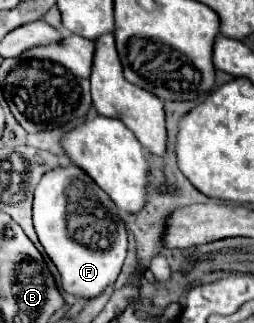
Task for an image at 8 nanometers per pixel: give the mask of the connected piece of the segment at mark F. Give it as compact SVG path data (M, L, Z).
M67 166L67 168L55 168L51 172L47 172L37 190L35 190L35 200L33 200L33 224L35 224L35 232L39 236L39 242L43 244L47 256L51 258L51 262L57 266L59 274L61 274L61 290L67 294L73 294L77 298L97 298L105 292L107 286L115 284L125 254L127 254L127 246L123 236L117 236L107 250L91 250L85 248L81 244L77 244L69 230L67 230L67 186L73 182L75 174L79 172L79 168Z

